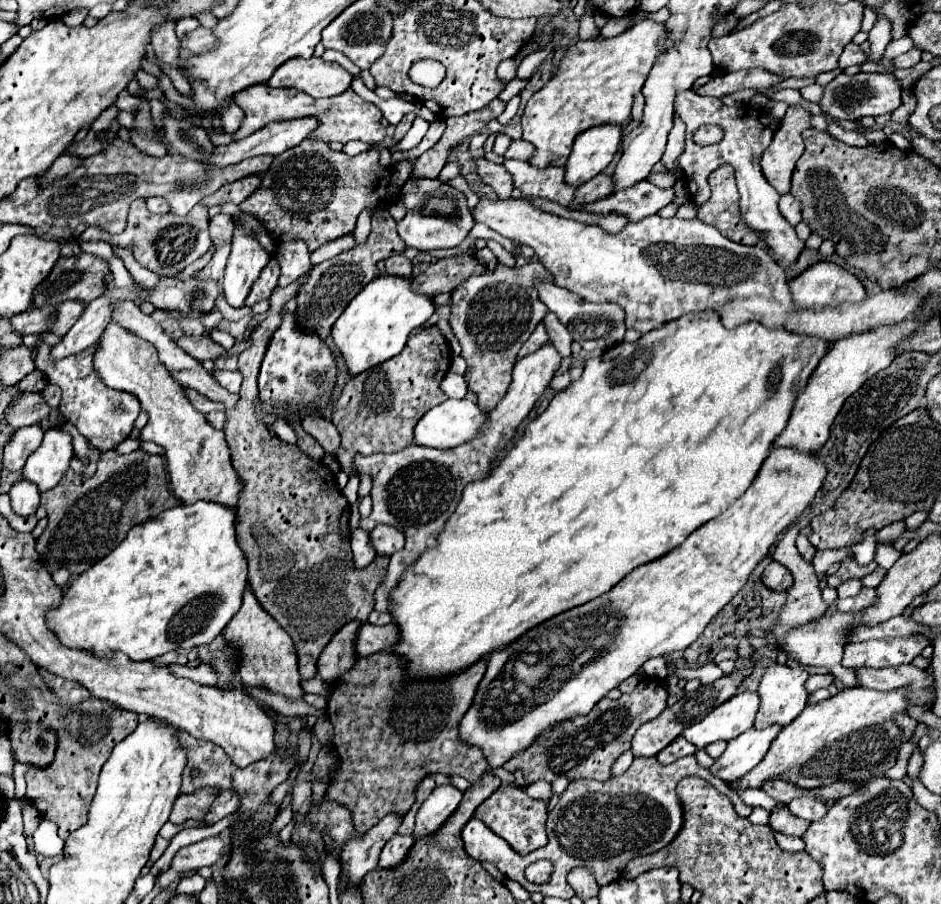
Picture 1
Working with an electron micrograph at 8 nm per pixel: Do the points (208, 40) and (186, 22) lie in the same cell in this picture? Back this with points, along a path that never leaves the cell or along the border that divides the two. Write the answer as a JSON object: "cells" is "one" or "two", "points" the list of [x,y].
{"cells":"two","points":[[180,39],[184,38],[184,36],[188,32],[194,31],[197,27],[201,26]]}

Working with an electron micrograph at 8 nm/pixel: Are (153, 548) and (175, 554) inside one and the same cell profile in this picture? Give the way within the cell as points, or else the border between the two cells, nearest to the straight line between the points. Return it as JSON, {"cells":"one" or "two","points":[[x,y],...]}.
{"cells":"one","points":[[164,550]]}

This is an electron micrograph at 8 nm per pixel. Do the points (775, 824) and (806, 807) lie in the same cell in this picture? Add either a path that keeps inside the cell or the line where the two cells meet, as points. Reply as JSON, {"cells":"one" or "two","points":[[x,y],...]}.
{"cells":"two","points":[[788,805],[789,811],[794,816],[797,816],[797,819],[807,820],[810,823]]}

